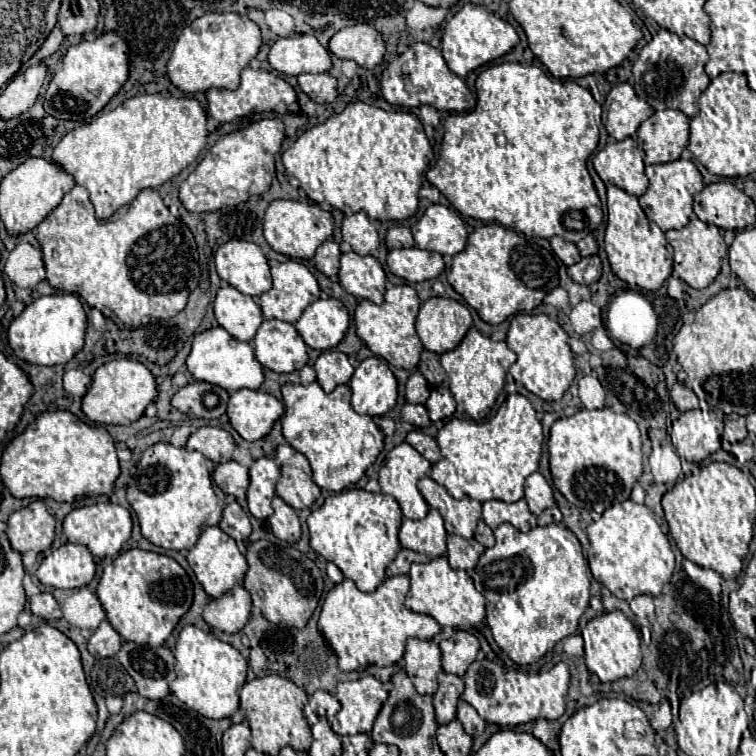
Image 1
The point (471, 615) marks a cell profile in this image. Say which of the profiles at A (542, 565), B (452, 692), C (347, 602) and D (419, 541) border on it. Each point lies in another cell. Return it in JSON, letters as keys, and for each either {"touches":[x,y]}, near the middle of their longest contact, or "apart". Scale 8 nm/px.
{"A":{"touches":[481,593]},"B":"apart","C":{"touches":[418,612]},"D":{"touches":[436,557]}}

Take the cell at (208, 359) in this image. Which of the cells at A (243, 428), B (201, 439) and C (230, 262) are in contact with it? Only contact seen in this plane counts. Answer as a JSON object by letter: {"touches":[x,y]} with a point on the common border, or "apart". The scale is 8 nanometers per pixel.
{"A":{"touches":[245,388]},"B":"apart","C":"apart"}

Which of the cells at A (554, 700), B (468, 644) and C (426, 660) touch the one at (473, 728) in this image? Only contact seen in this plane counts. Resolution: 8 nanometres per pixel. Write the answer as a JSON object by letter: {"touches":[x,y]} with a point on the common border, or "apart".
{"A":{"touches":[474,709]},"B":"apart","C":"apart"}

